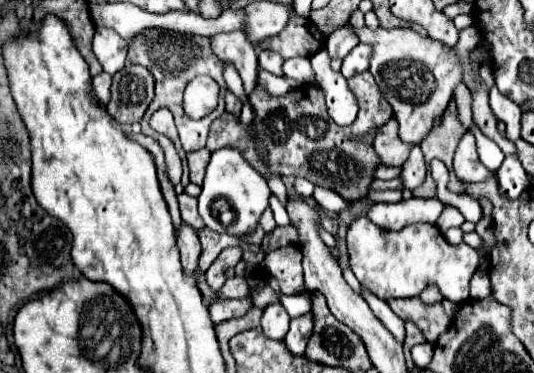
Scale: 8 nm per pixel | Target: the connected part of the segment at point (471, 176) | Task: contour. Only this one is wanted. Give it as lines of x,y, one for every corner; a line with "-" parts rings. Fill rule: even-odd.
466,132
462,136
462,142
458,144
458,150
454,156
454,170
456,170
456,176
462,178
462,182
484,182
496,176
480,162
476,152
476,138
472,136
472,132

